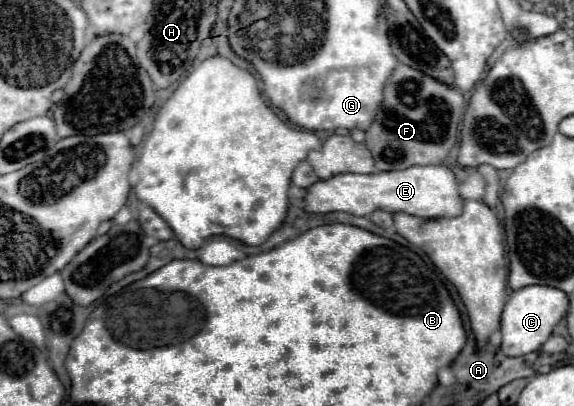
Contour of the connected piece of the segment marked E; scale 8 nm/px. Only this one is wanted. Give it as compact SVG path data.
M410 166L406 170L376 172L376 174L338 174L328 180L318 180L306 188L304 210L312 214L348 212L354 216L368 216L374 210L406 212L420 218L458 216L462 212L462 198L458 194L458 182L446 166Z

